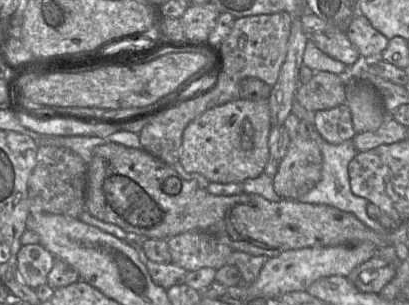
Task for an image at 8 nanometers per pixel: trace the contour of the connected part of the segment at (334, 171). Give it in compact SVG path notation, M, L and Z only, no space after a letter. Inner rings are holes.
M319 133L316 141L323 158L321 179L317 185L306 195L299 198L299 202L313 205L327 205L338 210L348 212L356 216L364 225L379 234L385 234L389 230L367 215L367 206L370 201L354 195L350 188L348 165L358 153L352 140L347 140L339 145L328 143Z

